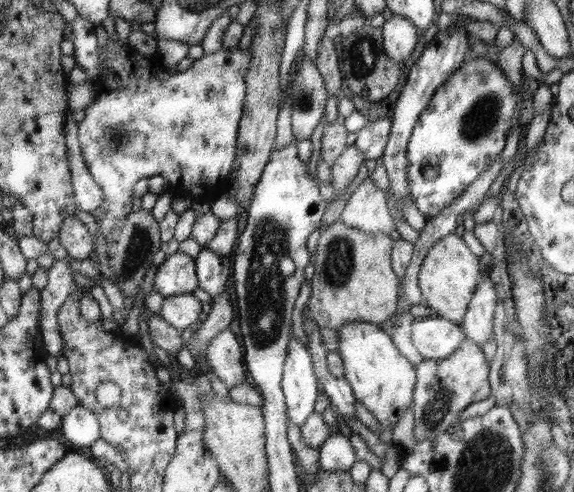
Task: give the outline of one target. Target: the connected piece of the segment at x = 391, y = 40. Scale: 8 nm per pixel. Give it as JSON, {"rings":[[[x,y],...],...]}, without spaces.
{"rings":[[[392,16],[381,28],[384,53],[396,63],[407,66],[418,41],[418,28],[401,16]]]}

